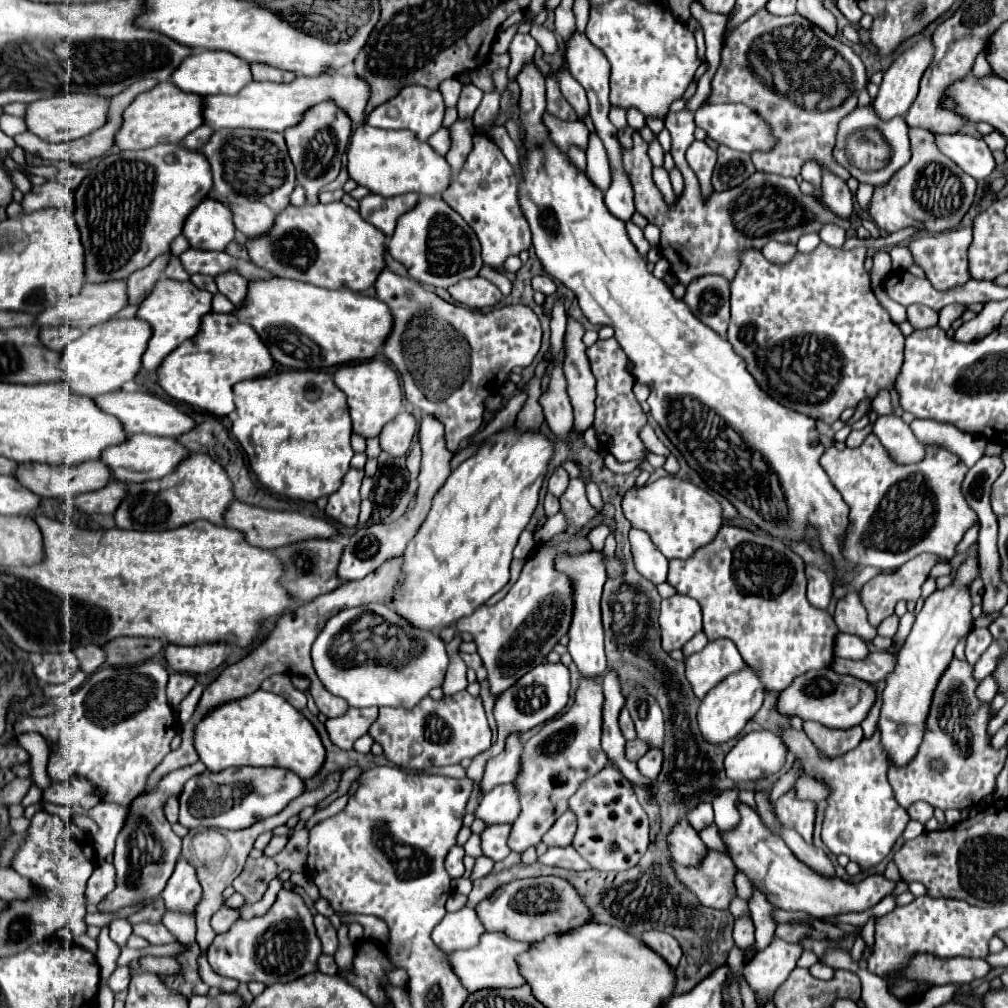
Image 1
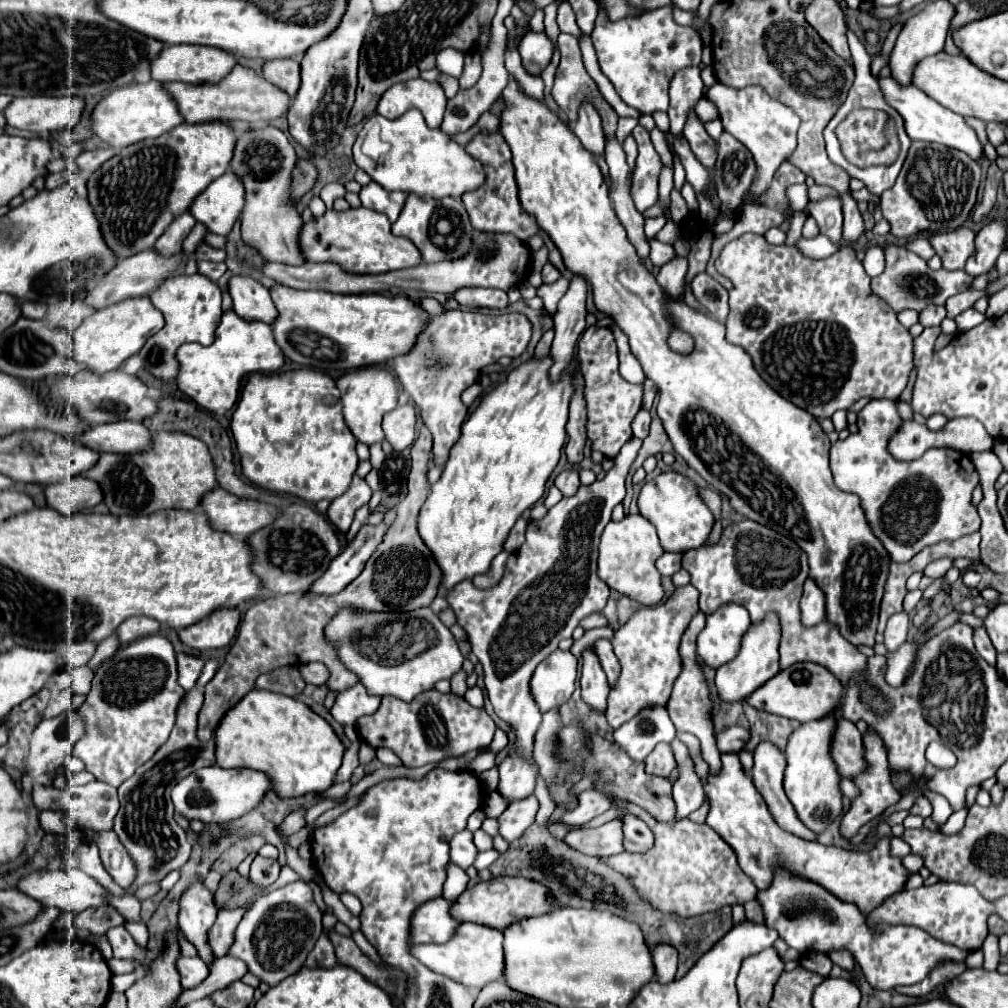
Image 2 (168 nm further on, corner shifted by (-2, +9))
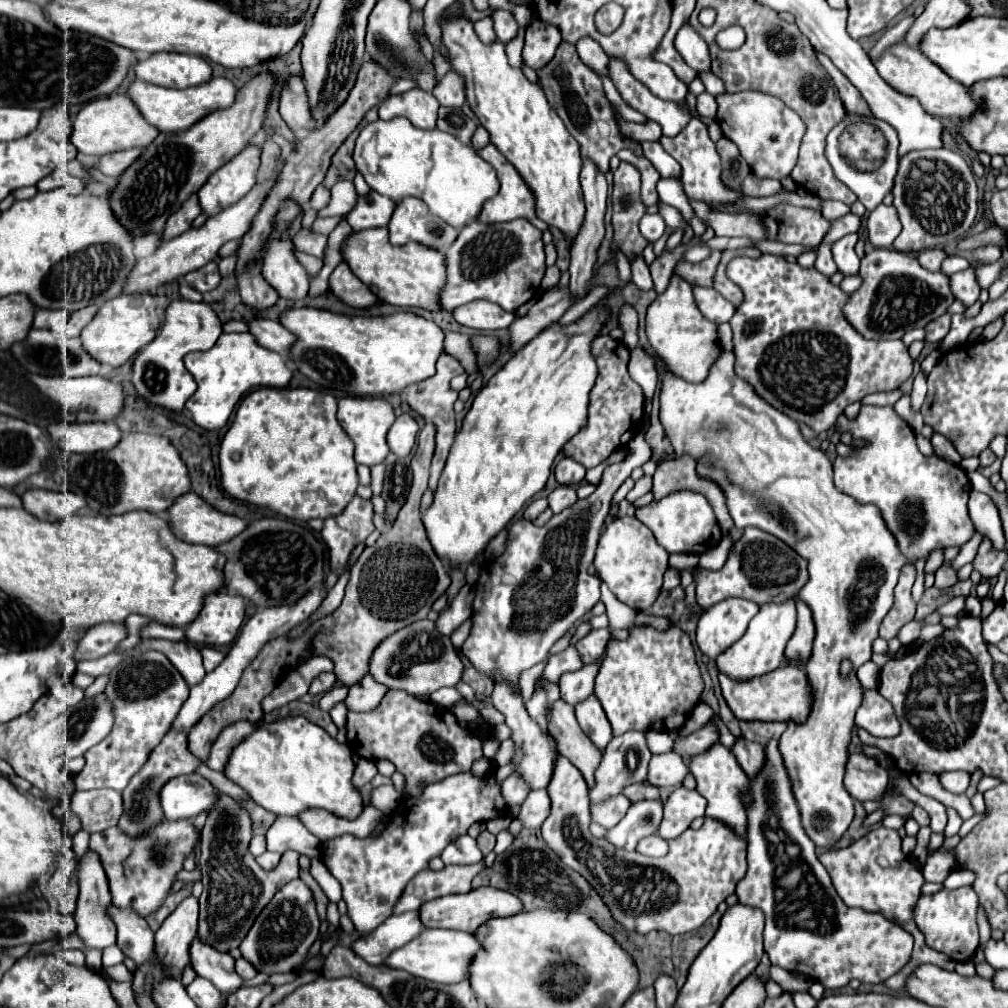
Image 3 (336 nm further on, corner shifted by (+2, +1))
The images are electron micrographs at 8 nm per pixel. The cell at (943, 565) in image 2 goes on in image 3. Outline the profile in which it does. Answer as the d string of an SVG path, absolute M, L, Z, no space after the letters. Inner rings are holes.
M976 533L962 549L960 549L960 553L956 555L956 559L954 561L950 561L950 565L952 565L952 569L960 569L960 567L964 567L966 563L970 563L972 559L974 559L974 553L976 553L976 547L978 547L978 541L982 541L982 535L980 533Z

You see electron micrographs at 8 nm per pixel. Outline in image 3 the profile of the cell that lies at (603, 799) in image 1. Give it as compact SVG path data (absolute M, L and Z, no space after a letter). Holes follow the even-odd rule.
M648 835L638 843L636 851L646 857L662 857L666 855L666 841L660 835Z

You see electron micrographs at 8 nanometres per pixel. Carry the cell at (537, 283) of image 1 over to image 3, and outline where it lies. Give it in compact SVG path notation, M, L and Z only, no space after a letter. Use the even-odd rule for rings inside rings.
M554 265L554 267L548 267L546 273L544 273L544 277L542 277L540 287L546 291L546 289L554 287L554 285L558 283L558 279L560 279L560 271L558 271L558 267L556 267L556 265Z

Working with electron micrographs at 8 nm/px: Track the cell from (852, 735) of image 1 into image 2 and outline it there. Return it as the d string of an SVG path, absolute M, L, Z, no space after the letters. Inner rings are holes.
M846 719L838 721L832 741L832 759L840 775L848 779L854 779L858 773L862 773L862 769L866 769L862 735L858 733L856 725Z

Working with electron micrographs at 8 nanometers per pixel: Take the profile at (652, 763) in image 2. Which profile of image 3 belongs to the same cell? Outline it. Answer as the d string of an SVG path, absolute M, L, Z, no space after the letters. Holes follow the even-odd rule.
M678 753L652 755L646 781L654 787L676 787L682 783L688 767Z

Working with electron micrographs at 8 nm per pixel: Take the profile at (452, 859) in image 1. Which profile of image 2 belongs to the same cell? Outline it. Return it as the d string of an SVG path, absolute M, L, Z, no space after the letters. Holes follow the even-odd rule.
M468 829L456 833L450 841L450 861L460 865L462 869L468 869L476 859L476 845L472 841L472 833Z

